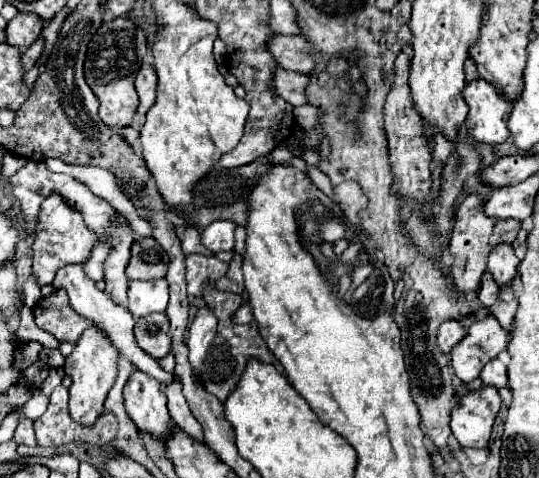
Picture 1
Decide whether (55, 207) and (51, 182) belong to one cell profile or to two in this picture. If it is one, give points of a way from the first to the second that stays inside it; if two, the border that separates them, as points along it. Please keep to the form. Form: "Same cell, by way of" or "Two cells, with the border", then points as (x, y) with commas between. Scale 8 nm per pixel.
Two cells, with the border (35, 233), (42, 203), (50, 195), (57, 194), (72, 209), (76, 209), (76, 211), (82, 214), (86, 227), (94, 233), (95, 238), (99, 242)

